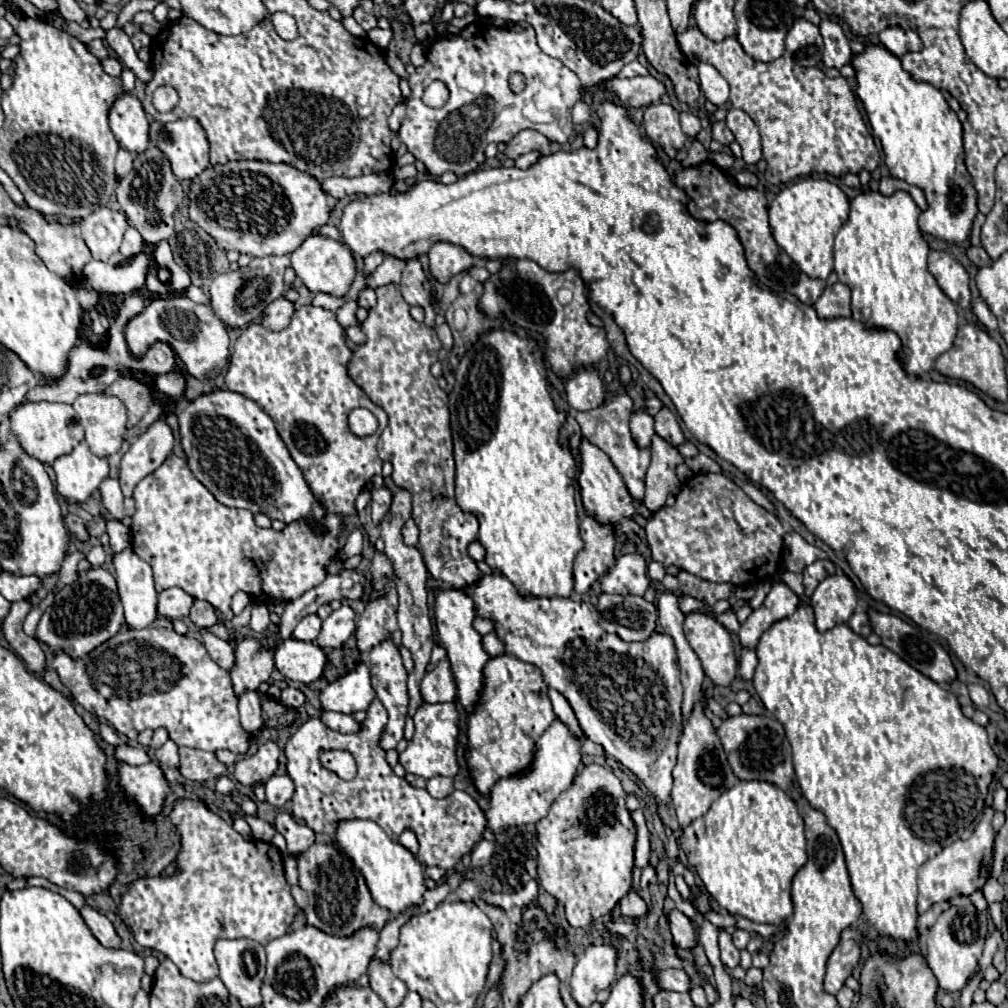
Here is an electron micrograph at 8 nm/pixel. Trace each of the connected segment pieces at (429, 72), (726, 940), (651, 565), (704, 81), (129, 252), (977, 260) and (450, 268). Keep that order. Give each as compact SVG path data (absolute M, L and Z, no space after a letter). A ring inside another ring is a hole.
M476 22L462 28L456 36L440 36L428 46L426 64L416 68L408 78L412 96L406 104L406 118L398 134L408 152L414 154L416 160L422 160L432 176L442 176L446 170L452 170L458 176L474 172L484 164L484 150L490 142L510 142L526 128L538 130L550 142L568 142L568 136L574 130L572 106L582 96L580 80L572 70L560 64L560 60L538 48L532 26L516 32ZM514 72L526 76L526 88L520 94L514 94L508 88L508 78ZM434 80L442 80L450 90L448 102L442 108L430 108L420 100L426 86ZM542 88L544 107L541 108L532 100L536 100Z
M720 928L720 938L718 938L718 944L720 944L720 958L724 962L726 968L736 968L738 962L740 962L740 950L732 944L732 936Z
M652 558L652 560L648 562L648 578L660 582L664 576L666 576L666 568L662 566L662 562L658 562L658 560Z
M700 64L700 88L706 94L706 98L716 104L716 106L724 106L730 98L730 86L728 82L718 74L718 70L710 64Z
M128 228L128 232L124 234L124 242L120 246L120 254L124 258L132 258L132 256L136 256L140 252L144 252L144 240L136 232L136 228Z
M970 246L970 248L966 248L966 254L968 254L968 258L970 258L976 266L984 266L984 264L988 264L988 260L990 260L990 256L984 252L984 248Z
M438 242L428 252L430 260L430 272L434 280L440 284L448 284L448 280L456 274L468 272L474 263L474 257L470 256L464 248L452 246L448 242Z

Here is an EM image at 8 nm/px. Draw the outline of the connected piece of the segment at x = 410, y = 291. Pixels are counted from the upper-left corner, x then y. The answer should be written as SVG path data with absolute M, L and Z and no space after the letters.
M418 260L406 262L406 268L404 268L402 280L400 280L400 291L410 306L424 308L424 312L426 312L424 322L430 328L434 328L436 312L434 302L432 302L432 290L430 290L430 282L422 270L422 264Z

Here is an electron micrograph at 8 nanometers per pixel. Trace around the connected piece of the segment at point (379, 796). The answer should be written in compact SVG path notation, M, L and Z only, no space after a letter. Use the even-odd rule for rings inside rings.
M374 700L368 708L368 718L362 722L362 730L356 734L338 734L330 730L320 718L306 720L286 744L286 770L296 784L292 798L292 814L304 820L316 834L334 836L336 826L344 820L372 820L376 822L392 840L404 830L412 830L420 842L418 860L424 866L438 866L452 870L472 848L482 840L484 834L484 812L476 800L454 790L450 796L438 800L426 790L410 786L404 778L398 778L386 762L386 752L380 746L380 738L388 724L388 712L380 700ZM320 748L340 748L350 750L358 764L358 774L354 780L342 780L334 772L322 768L318 762Z

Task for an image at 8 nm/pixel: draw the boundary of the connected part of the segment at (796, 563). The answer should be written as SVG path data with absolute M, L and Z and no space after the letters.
M786 532L784 534L784 546L788 548L788 570L790 572L802 572L804 566L812 564L818 558L826 558L825 552L818 550L816 546L810 546L800 534Z

